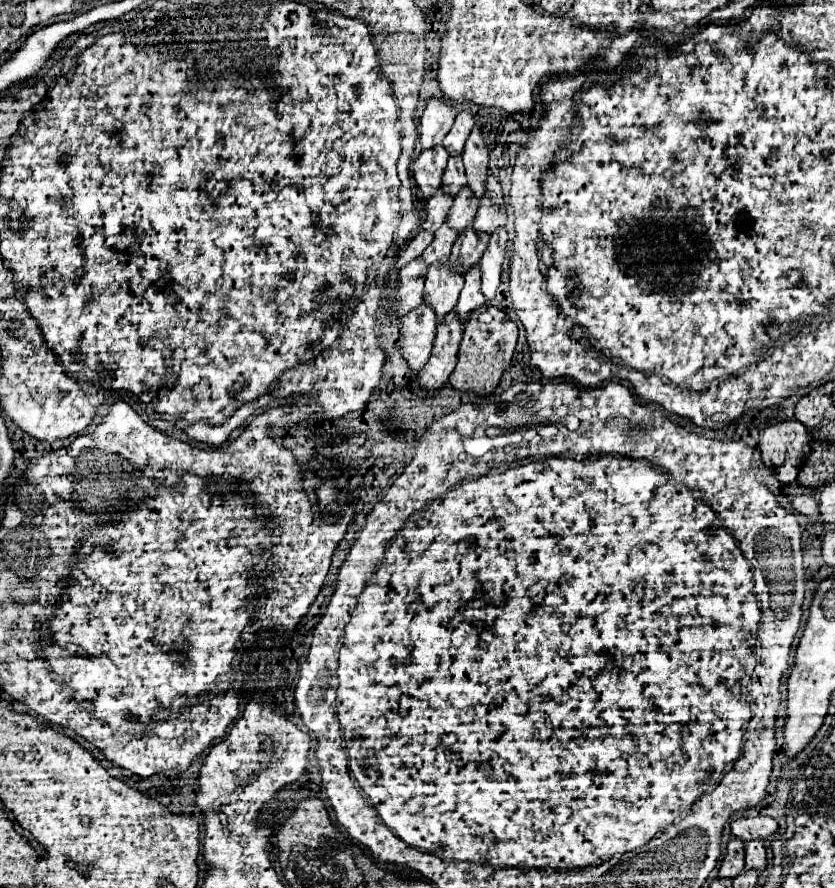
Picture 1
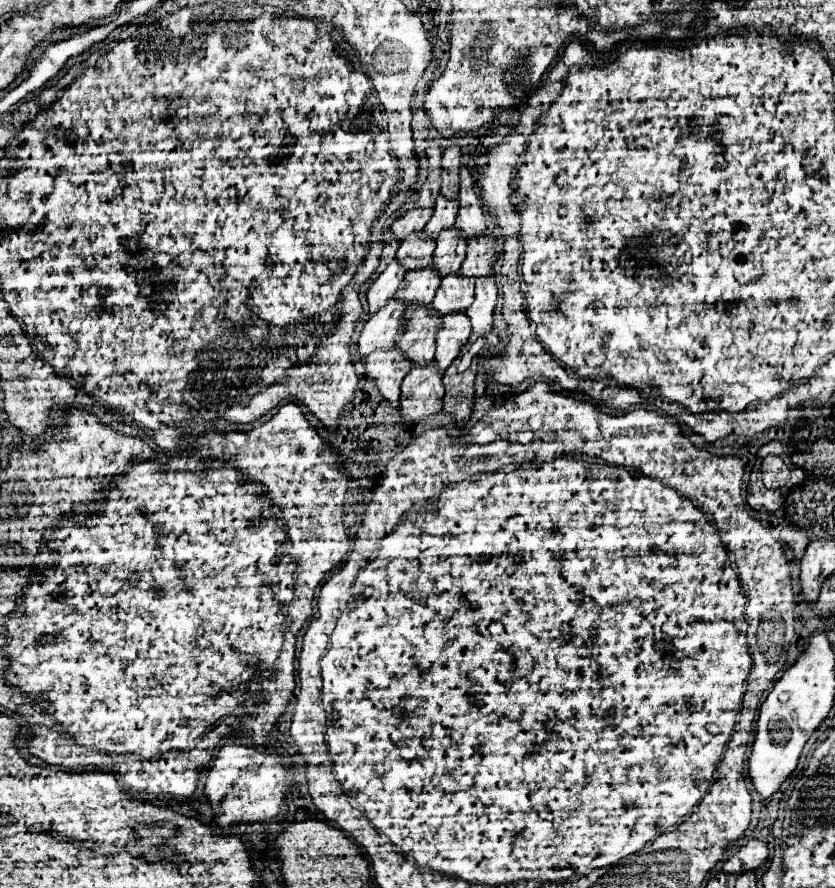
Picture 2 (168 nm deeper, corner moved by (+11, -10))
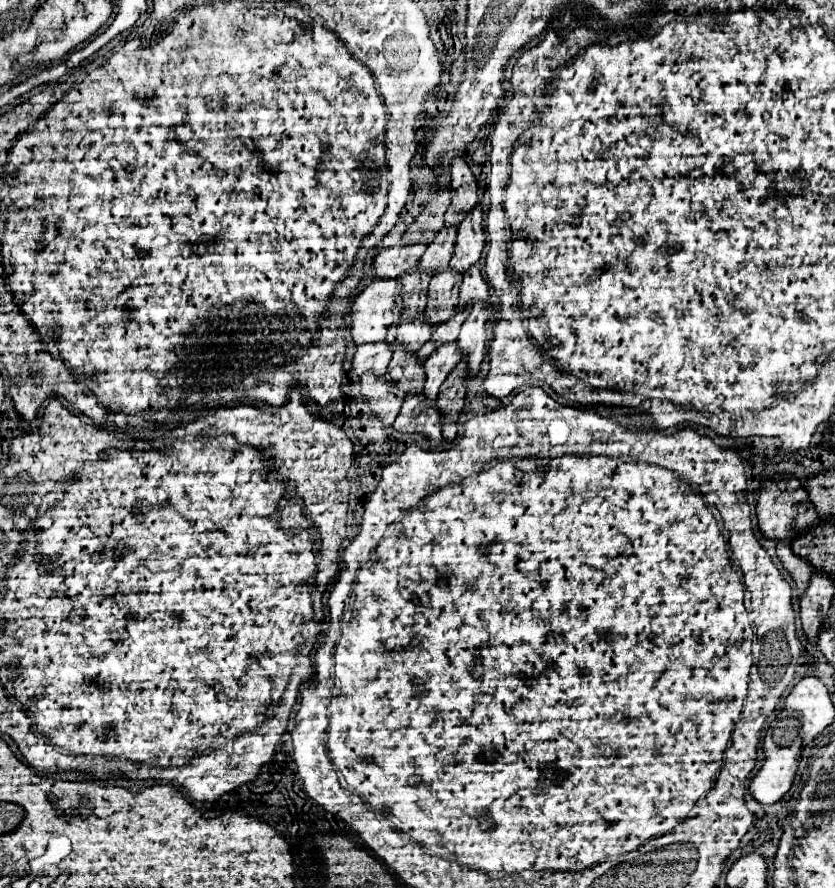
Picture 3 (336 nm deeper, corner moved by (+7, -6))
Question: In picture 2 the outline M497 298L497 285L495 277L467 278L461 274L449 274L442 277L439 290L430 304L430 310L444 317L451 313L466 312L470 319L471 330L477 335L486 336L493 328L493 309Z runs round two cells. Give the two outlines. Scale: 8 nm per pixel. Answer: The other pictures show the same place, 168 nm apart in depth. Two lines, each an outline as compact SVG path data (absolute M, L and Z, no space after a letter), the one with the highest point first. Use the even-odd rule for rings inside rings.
M449 274L442 277L439 290L430 304L430 310L444 317L451 313L467 312L473 304L476 278L467 278L461 274Z
M495 277L476 278L473 304L467 309L471 330L477 335L486 336L493 328L493 309L497 298Z

